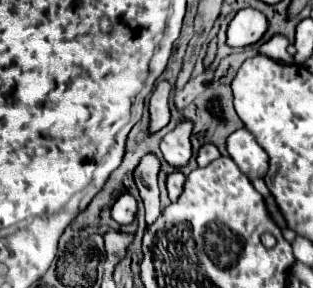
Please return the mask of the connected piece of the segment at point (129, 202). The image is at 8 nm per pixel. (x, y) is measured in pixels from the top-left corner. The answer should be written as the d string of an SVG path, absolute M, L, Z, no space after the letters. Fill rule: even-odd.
M124 192L122 196L118 196L118 200L114 202L110 216L118 222L118 224L130 224L134 220L136 214L136 200L132 194Z

